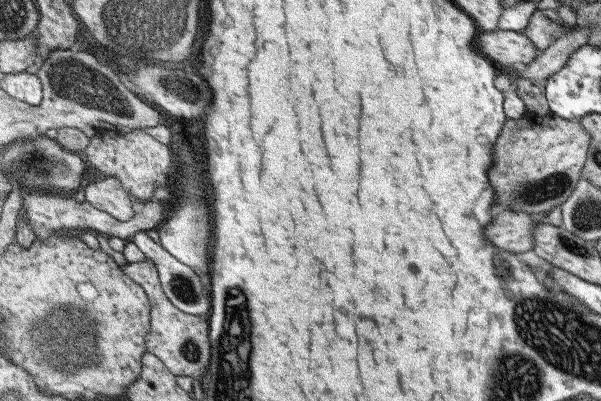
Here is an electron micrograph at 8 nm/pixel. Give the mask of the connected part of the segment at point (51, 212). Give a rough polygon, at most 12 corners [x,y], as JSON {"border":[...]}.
{"border":[[27,192],[26,218],[37,237],[93,231],[133,241],[165,219],[148,200],[128,221],[72,193]]}

